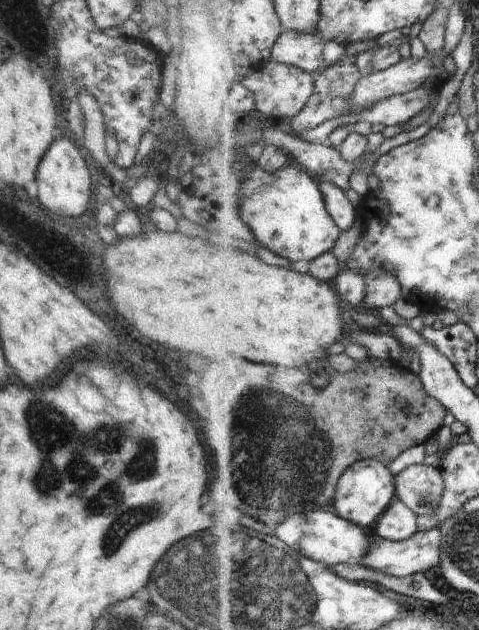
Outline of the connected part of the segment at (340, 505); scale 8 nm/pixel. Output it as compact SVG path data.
M367 458L352 465L340 479L334 504L331 506L340 517L345 517L360 527L370 527L392 507L396 497L396 475L389 465L374 458Z

